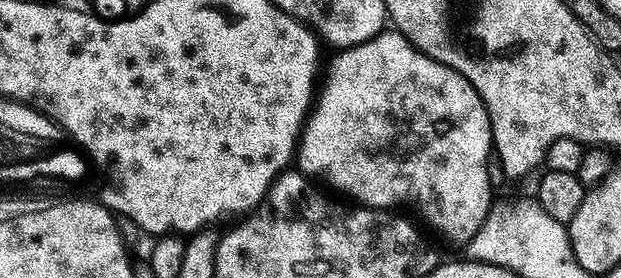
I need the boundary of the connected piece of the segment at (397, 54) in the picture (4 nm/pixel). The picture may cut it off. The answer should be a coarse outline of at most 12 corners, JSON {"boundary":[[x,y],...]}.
{"boundary":[[399,31],[328,65],[299,172],[467,246],[491,123]]}

